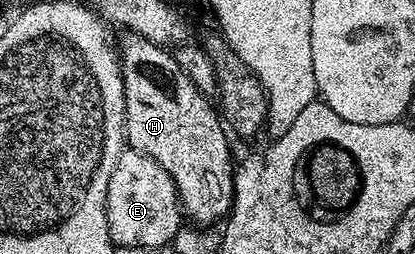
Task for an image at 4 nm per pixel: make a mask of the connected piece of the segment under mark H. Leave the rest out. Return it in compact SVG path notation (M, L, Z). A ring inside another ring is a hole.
M125 33L119 39L121 76L125 90L125 137L132 150L159 161L159 165L167 169L177 186L182 212L188 218L190 215L194 224L217 225L228 216L233 206L235 158L229 152L230 136L218 108L212 107L214 104L196 88L176 58L165 51L168 50L162 44L147 41L142 35Z

